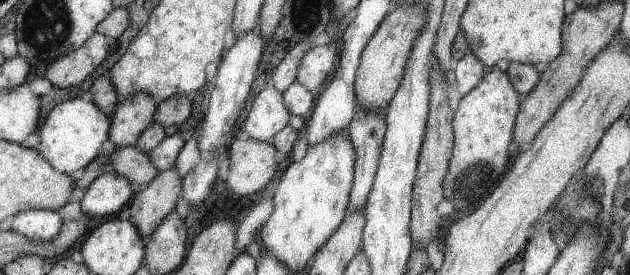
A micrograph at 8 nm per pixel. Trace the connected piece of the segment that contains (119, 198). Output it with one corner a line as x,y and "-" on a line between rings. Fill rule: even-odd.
109,170
98,176
89,186
81,200
82,212
95,216
115,216
121,208
130,204
134,198
134,187
130,178

